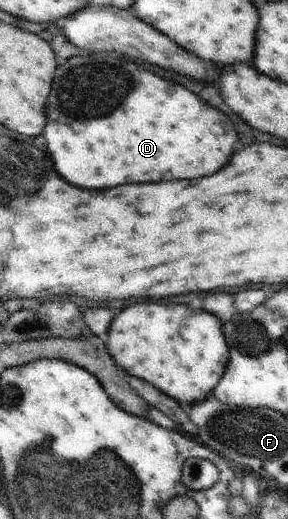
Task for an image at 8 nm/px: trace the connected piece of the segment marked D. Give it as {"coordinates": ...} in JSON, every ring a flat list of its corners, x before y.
{"coordinates":[[111,53,72,56,56,68,42,136,48,142,46,146,58,174,66,182,90,190,212,176,230,160,232,146,238,140,230,118,220,110,208,106,186,88,146,72,133,60,128,62,123,55]]}

